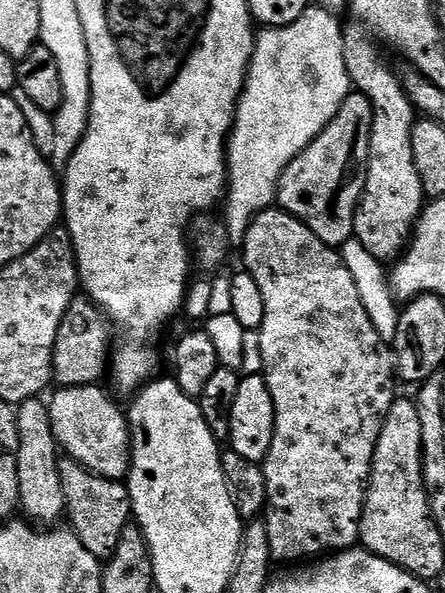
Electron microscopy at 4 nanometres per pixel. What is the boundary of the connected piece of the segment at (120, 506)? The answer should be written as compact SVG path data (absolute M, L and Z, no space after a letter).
M71 459L60 461L60 478L64 492L66 521L74 535L101 561L107 562L114 555L114 547L118 547L118 539L122 539L122 531L133 520L132 500L124 481L111 481L91 473L85 465Z

